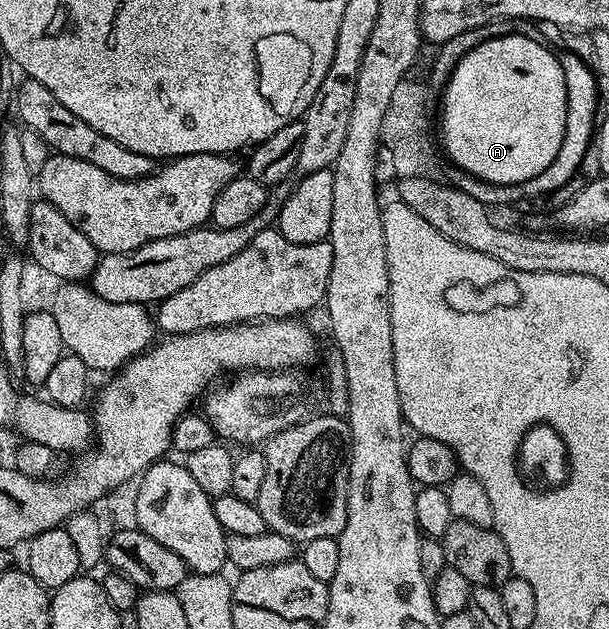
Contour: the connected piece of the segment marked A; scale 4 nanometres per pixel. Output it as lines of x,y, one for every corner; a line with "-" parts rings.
498,33
496,37
487,39
473,51
463,56
457,67
451,71
449,81
445,83
439,94
445,99
445,142
448,150
453,150
454,166
469,166
470,172
485,174
485,179
493,186
517,186
521,182
539,176
555,156
559,156
559,144
563,144
563,132
567,128
567,84
563,84
563,68
561,59
545,42
536,37
528,38
525,34

